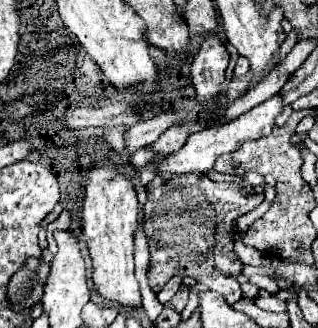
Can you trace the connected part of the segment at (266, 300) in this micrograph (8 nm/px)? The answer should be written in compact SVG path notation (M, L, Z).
M258 297L254 303L264 311L282 311L284 305L286 305L284 301L280 301L276 297Z

